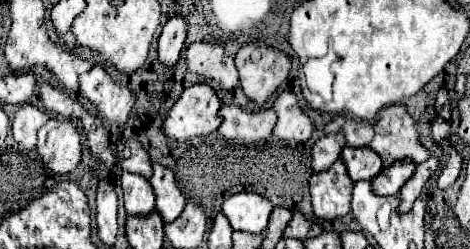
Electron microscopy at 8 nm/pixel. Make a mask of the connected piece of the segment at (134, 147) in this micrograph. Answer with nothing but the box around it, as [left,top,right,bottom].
[120,141,152,179]

